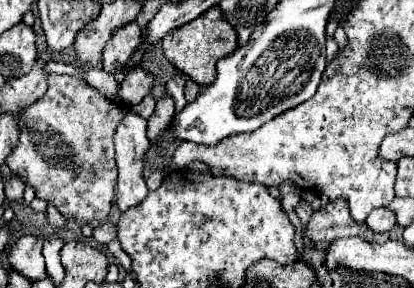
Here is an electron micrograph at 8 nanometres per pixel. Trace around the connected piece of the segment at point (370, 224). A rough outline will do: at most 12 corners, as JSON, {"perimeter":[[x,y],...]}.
{"perimeter":[[375,208],[367,220],[373,232],[391,232],[395,218],[385,208]]}

